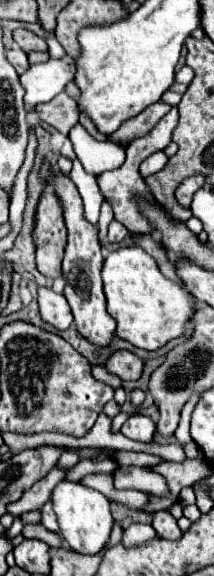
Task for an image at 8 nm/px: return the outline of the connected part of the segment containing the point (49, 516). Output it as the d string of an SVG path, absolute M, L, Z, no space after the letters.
M51 500L45 502L45 506L41 508L41 520L39 520L41 526L45 526L49 532L59 532L59 524L55 520L55 512L51 508Z

